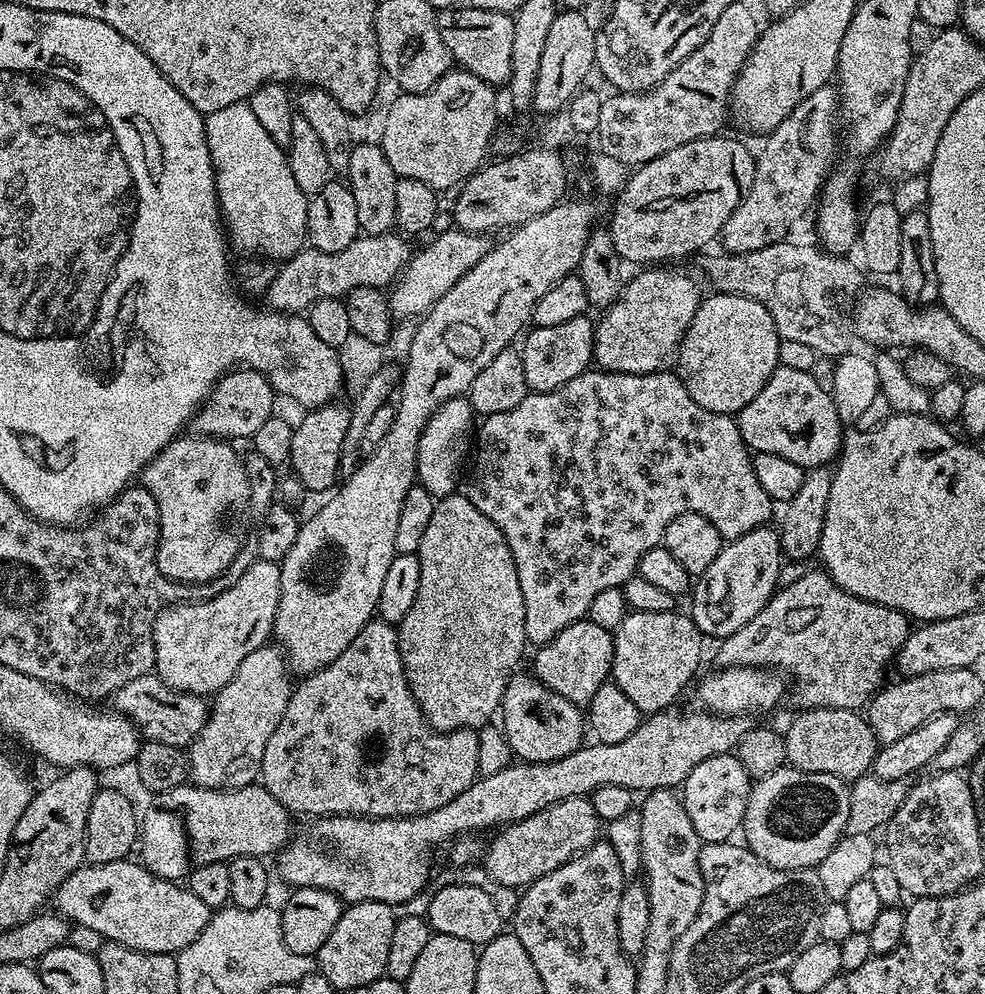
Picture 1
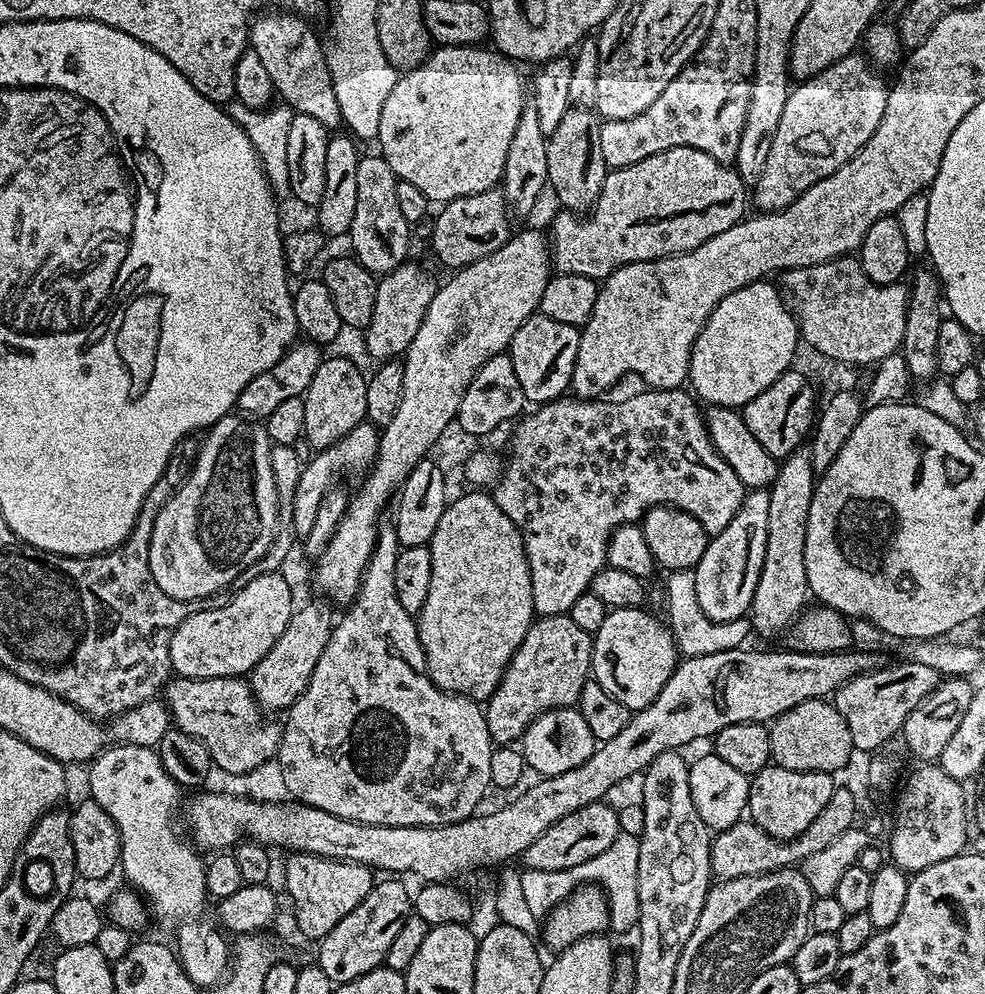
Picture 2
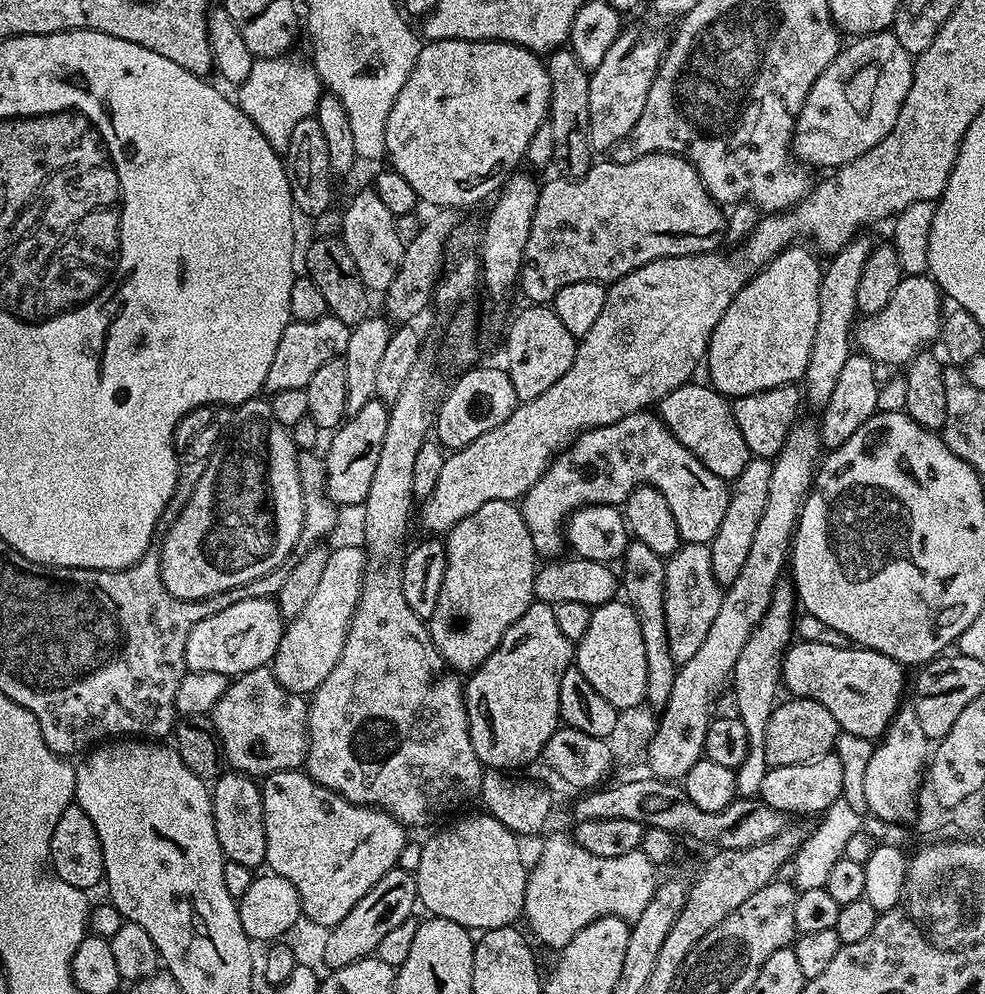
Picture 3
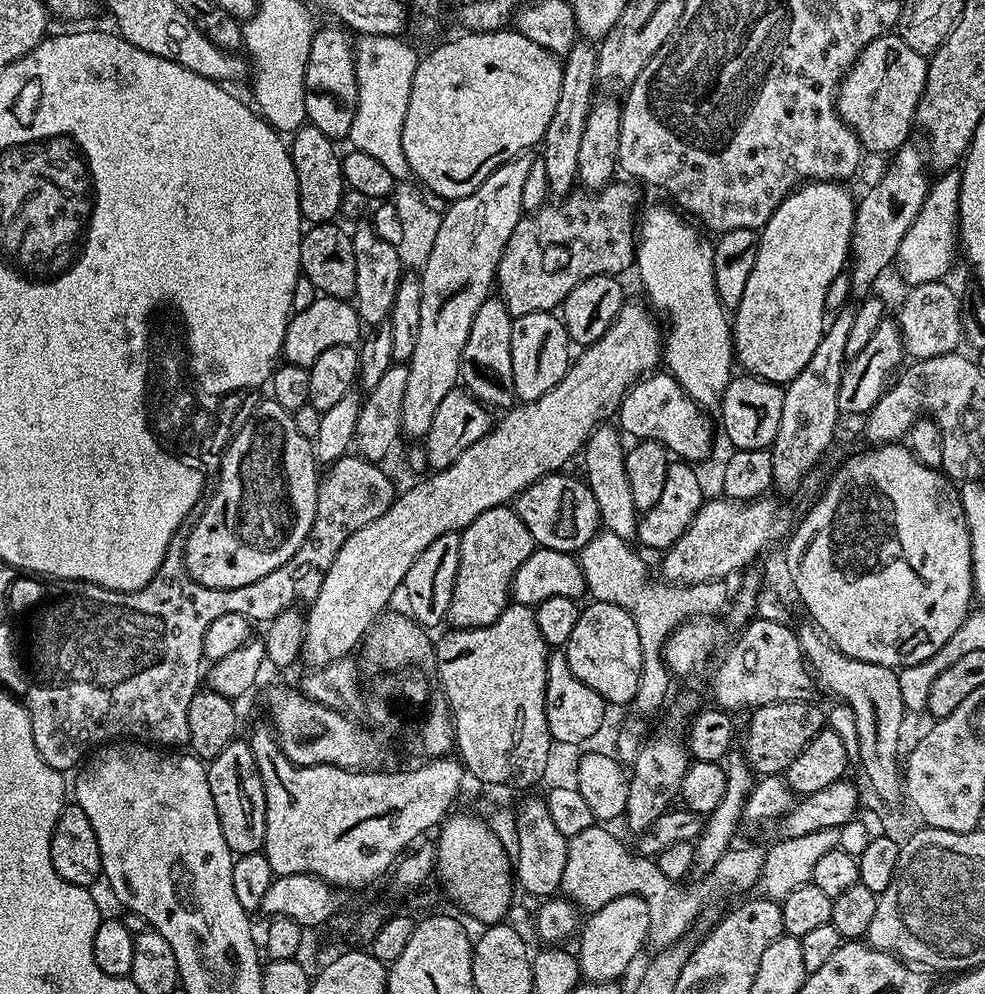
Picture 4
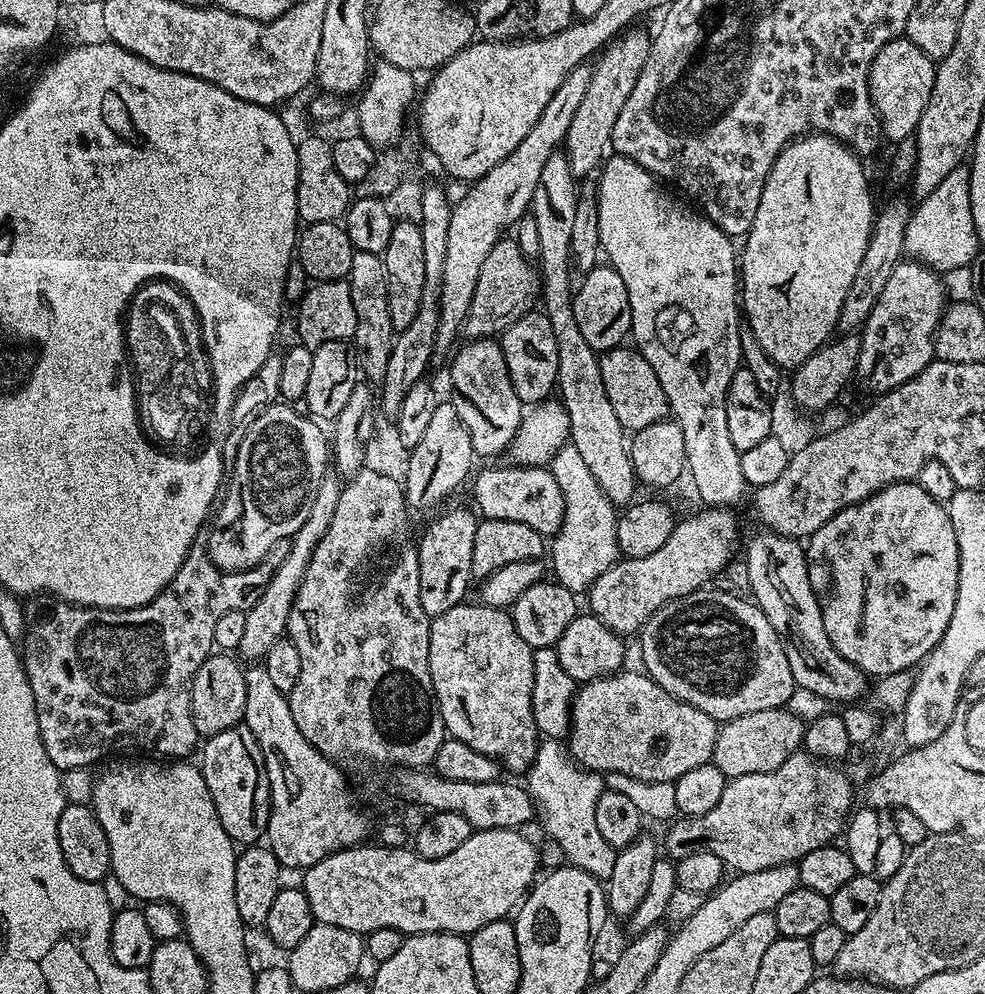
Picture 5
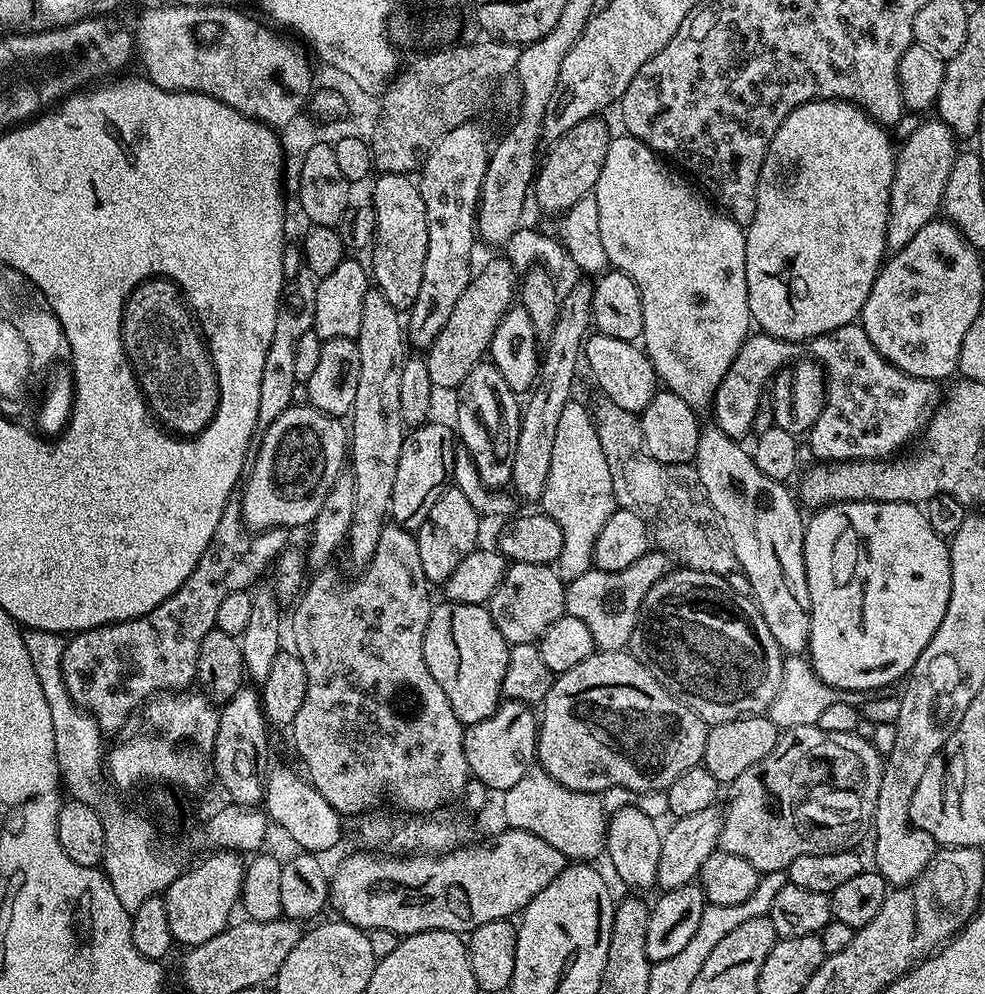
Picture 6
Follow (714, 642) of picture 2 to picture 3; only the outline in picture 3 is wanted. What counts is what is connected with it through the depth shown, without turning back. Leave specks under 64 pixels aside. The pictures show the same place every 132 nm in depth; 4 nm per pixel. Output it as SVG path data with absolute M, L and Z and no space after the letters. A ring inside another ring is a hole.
M685 544L673 556L667 557L666 570L666 630L670 642L670 654L677 665L694 658L698 646L706 642L706 634L718 615L722 585L714 578L712 549L707 544Z

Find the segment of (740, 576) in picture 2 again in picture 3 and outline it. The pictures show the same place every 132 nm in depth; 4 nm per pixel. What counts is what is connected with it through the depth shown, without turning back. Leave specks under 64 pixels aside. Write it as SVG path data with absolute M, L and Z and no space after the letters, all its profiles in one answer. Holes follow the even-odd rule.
M753 458L749 460L746 470L742 470L742 474L738 474L738 478L731 481L726 514L722 518L722 526L718 526L718 534L710 545L714 578L722 586L730 585L734 582L734 578L738 578L742 565L746 562L746 554L750 554L750 542L754 539L758 518L762 518L762 510L766 510L771 473L771 459Z

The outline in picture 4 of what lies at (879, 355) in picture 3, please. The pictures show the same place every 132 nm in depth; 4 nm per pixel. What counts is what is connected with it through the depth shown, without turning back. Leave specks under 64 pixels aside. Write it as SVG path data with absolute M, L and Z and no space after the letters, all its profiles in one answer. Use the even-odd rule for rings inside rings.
M935 280L925 284L914 284L907 289L904 305L900 308L898 323L900 336L904 340L905 353L913 361L941 356L957 351L961 347L962 322L960 321L961 297L944 280Z

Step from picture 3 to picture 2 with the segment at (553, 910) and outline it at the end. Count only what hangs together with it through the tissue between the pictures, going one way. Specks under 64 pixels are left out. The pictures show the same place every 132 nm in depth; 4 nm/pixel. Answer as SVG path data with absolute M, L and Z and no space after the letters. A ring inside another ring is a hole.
M620 833L610 850L602 850L598 858L590 858L582 866L566 870L534 870L524 868L520 872L522 891L529 909L535 916L546 918L575 889L581 886L599 886L608 896L608 919L611 931L628 932L637 927L640 920L638 900L638 856L640 837Z

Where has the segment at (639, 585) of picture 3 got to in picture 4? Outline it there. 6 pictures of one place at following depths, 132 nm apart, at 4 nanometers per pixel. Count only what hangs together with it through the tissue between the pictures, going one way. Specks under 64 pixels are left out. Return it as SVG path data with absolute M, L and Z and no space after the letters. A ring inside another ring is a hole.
M608 422L597 426L582 449L582 461L584 460L582 476L589 490L594 494L594 502L598 502L601 525L607 531L618 534L618 538L631 541L636 535L638 513L630 491L630 482L626 479L626 466L624 465L626 444L623 442L625 443L619 427Z

